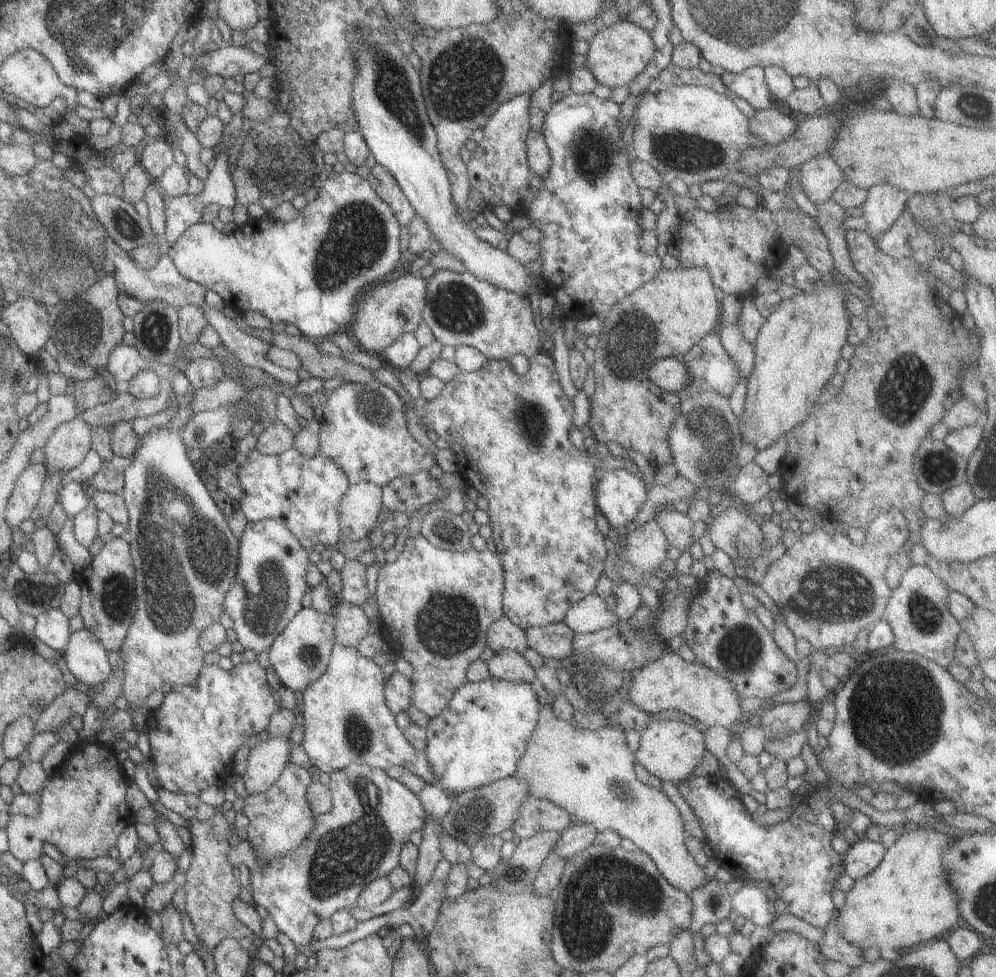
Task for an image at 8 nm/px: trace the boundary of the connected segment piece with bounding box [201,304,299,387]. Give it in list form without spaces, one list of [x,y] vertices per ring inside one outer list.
[[[204,304],[201,308],[208,326],[211,326],[219,336],[220,344],[243,366],[259,368],[265,374],[269,374],[273,380],[281,382],[282,385],[287,384],[289,387],[299,380],[295,370],[275,366],[265,358],[265,352],[270,347],[266,341],[247,335],[245,331],[242,332],[235,322],[224,316],[221,311],[206,308]]]

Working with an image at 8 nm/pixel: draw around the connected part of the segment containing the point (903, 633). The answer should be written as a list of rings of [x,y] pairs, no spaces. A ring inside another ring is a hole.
[[[911,564],[899,578],[897,586],[890,590],[885,602],[883,620],[893,632],[893,648],[920,655],[928,662],[946,668],[954,661],[954,645],[960,627],[946,610],[945,584],[925,566]]]

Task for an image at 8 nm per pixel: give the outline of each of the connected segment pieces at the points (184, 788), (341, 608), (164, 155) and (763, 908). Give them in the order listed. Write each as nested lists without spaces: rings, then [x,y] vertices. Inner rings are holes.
[[[241,661],[239,664],[233,665],[229,671],[223,671],[217,665],[204,665],[198,676],[187,685],[173,685],[168,694],[165,694],[162,699],[161,705],[157,706],[152,712],[150,712],[148,719],[144,721],[144,731],[147,734],[147,740],[149,741],[150,756],[149,760],[153,763],[155,769],[155,778],[157,778],[157,788],[170,791],[171,793],[183,793],[185,795],[199,795],[199,793],[207,789],[208,786],[216,786],[217,788],[223,788],[230,779],[232,771],[232,757],[233,754],[245,745],[245,740],[249,736],[257,736],[259,732],[267,728],[269,718],[276,711],[275,700],[269,694],[269,687],[265,682],[265,670],[257,664],[246,665]]]
[[[334,600],[333,608],[333,644],[355,647],[368,633],[369,622],[360,606]]]
[[[160,137],[153,144],[138,148],[138,164],[151,179],[156,180],[170,165],[174,164],[169,141]]]
[[[743,884],[729,898],[730,910],[742,916],[753,925],[763,927],[769,925],[777,916],[773,903],[767,900],[759,888]]]

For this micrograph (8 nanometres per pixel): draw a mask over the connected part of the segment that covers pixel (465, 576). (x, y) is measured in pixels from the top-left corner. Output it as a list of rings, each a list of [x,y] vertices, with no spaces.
[[[421,534],[415,537],[408,537],[404,542],[403,550],[399,551],[397,558],[391,563],[383,563],[378,570],[377,579],[375,584],[374,597],[377,603],[377,610],[380,616],[381,624],[389,628],[391,638],[399,644],[401,650],[395,652],[397,656],[402,656],[413,667],[413,676],[411,676],[411,698],[410,705],[414,706],[419,712],[424,712],[427,718],[437,716],[444,708],[449,699],[466,681],[466,668],[474,661],[479,659],[479,654],[483,652],[486,646],[486,630],[487,627],[494,621],[503,617],[502,613],[502,590],[503,590],[503,569],[499,562],[497,553],[491,552],[488,549],[477,551],[472,547],[465,552],[451,552],[445,549],[435,548],[433,544],[429,544]]]

